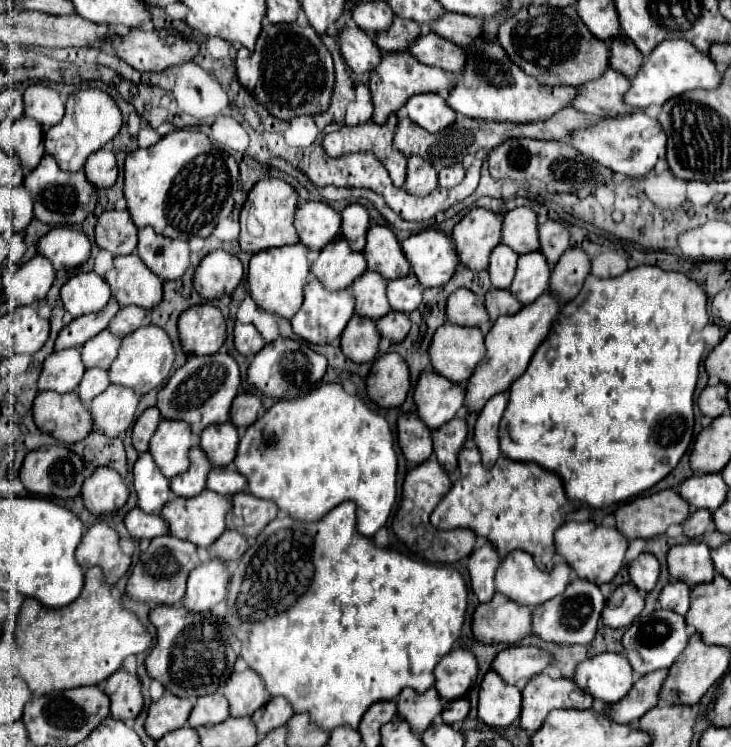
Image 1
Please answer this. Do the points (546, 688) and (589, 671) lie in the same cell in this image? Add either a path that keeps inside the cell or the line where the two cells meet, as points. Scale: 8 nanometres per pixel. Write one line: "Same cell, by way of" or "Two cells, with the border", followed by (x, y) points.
Two cells, with the border (575, 680), (575, 683), (577, 683), (577, 685), (581, 689), (583, 689), (585, 693), (589, 693), (589, 695), (592, 695), (596, 702)

